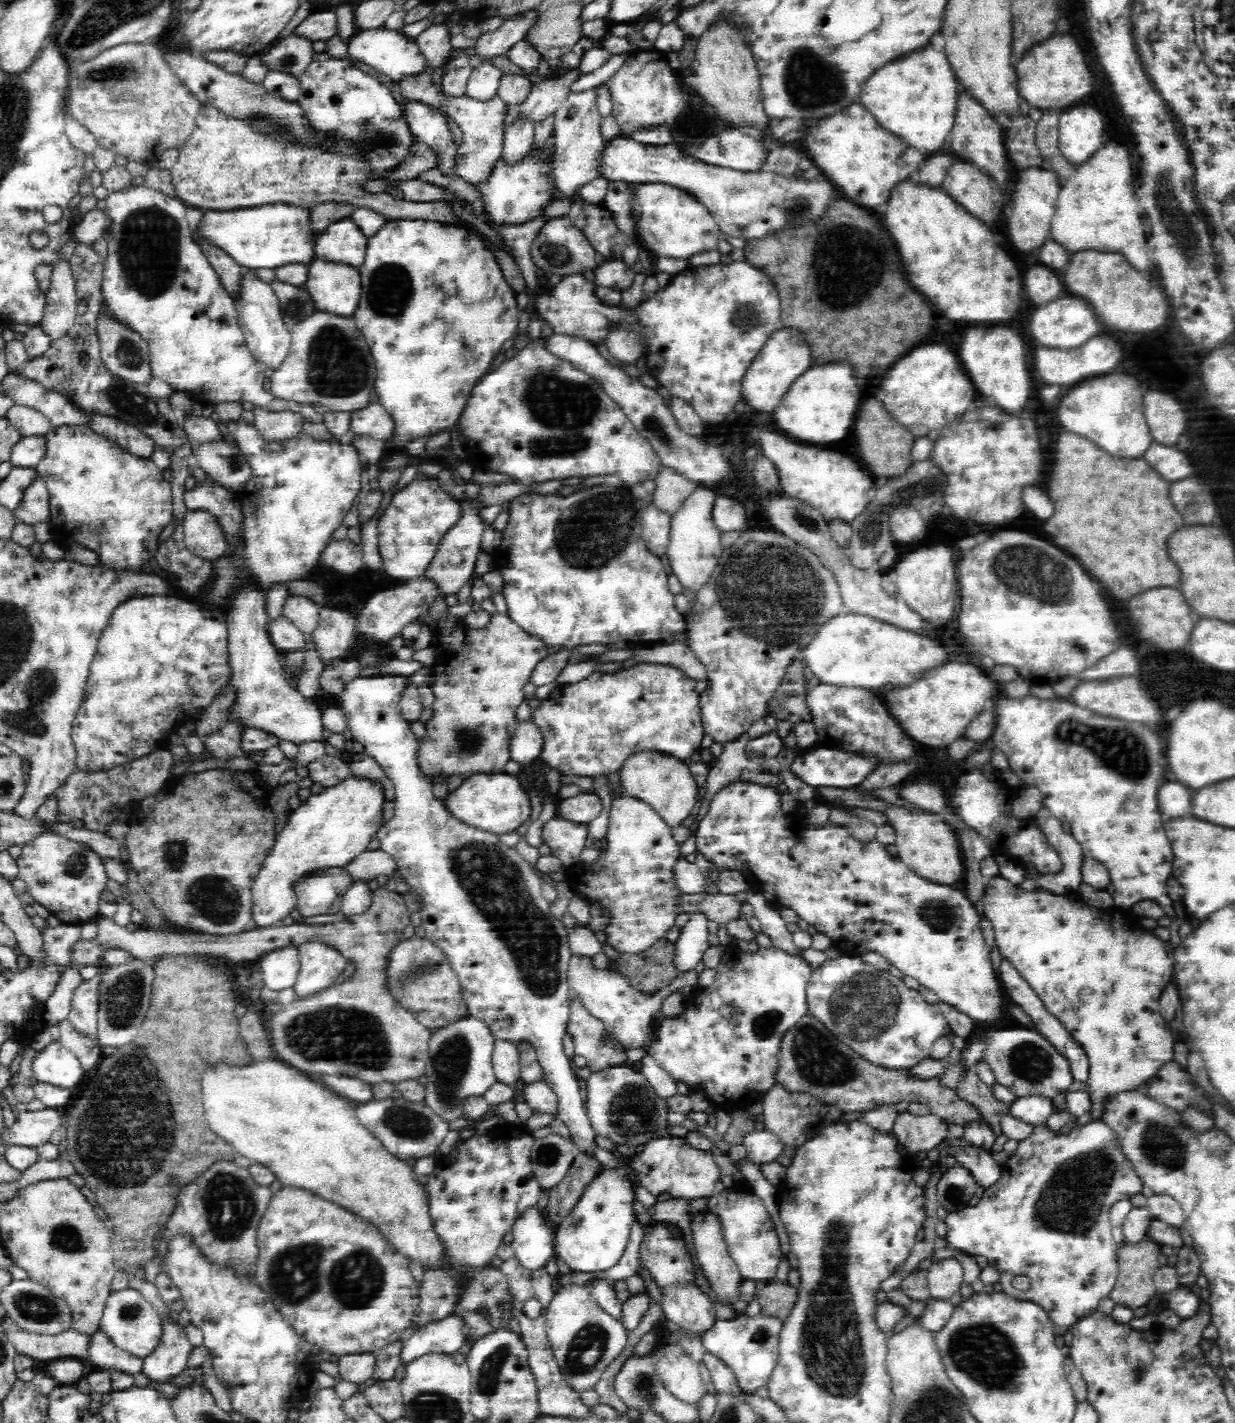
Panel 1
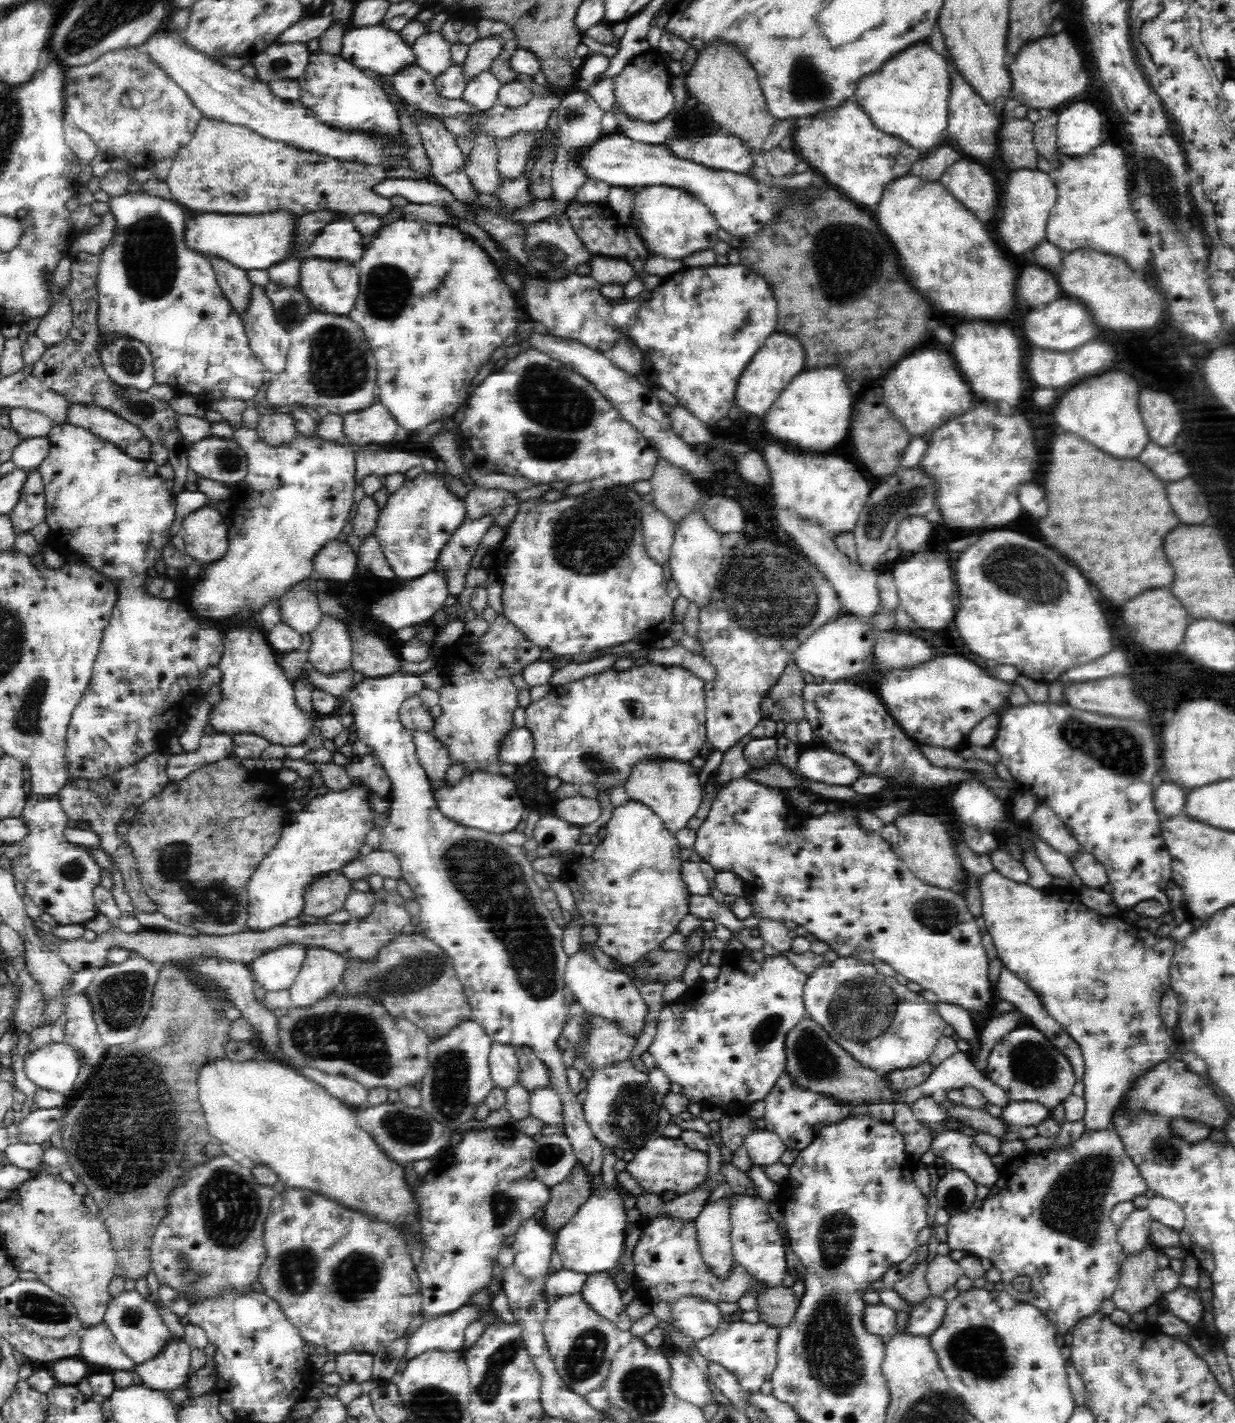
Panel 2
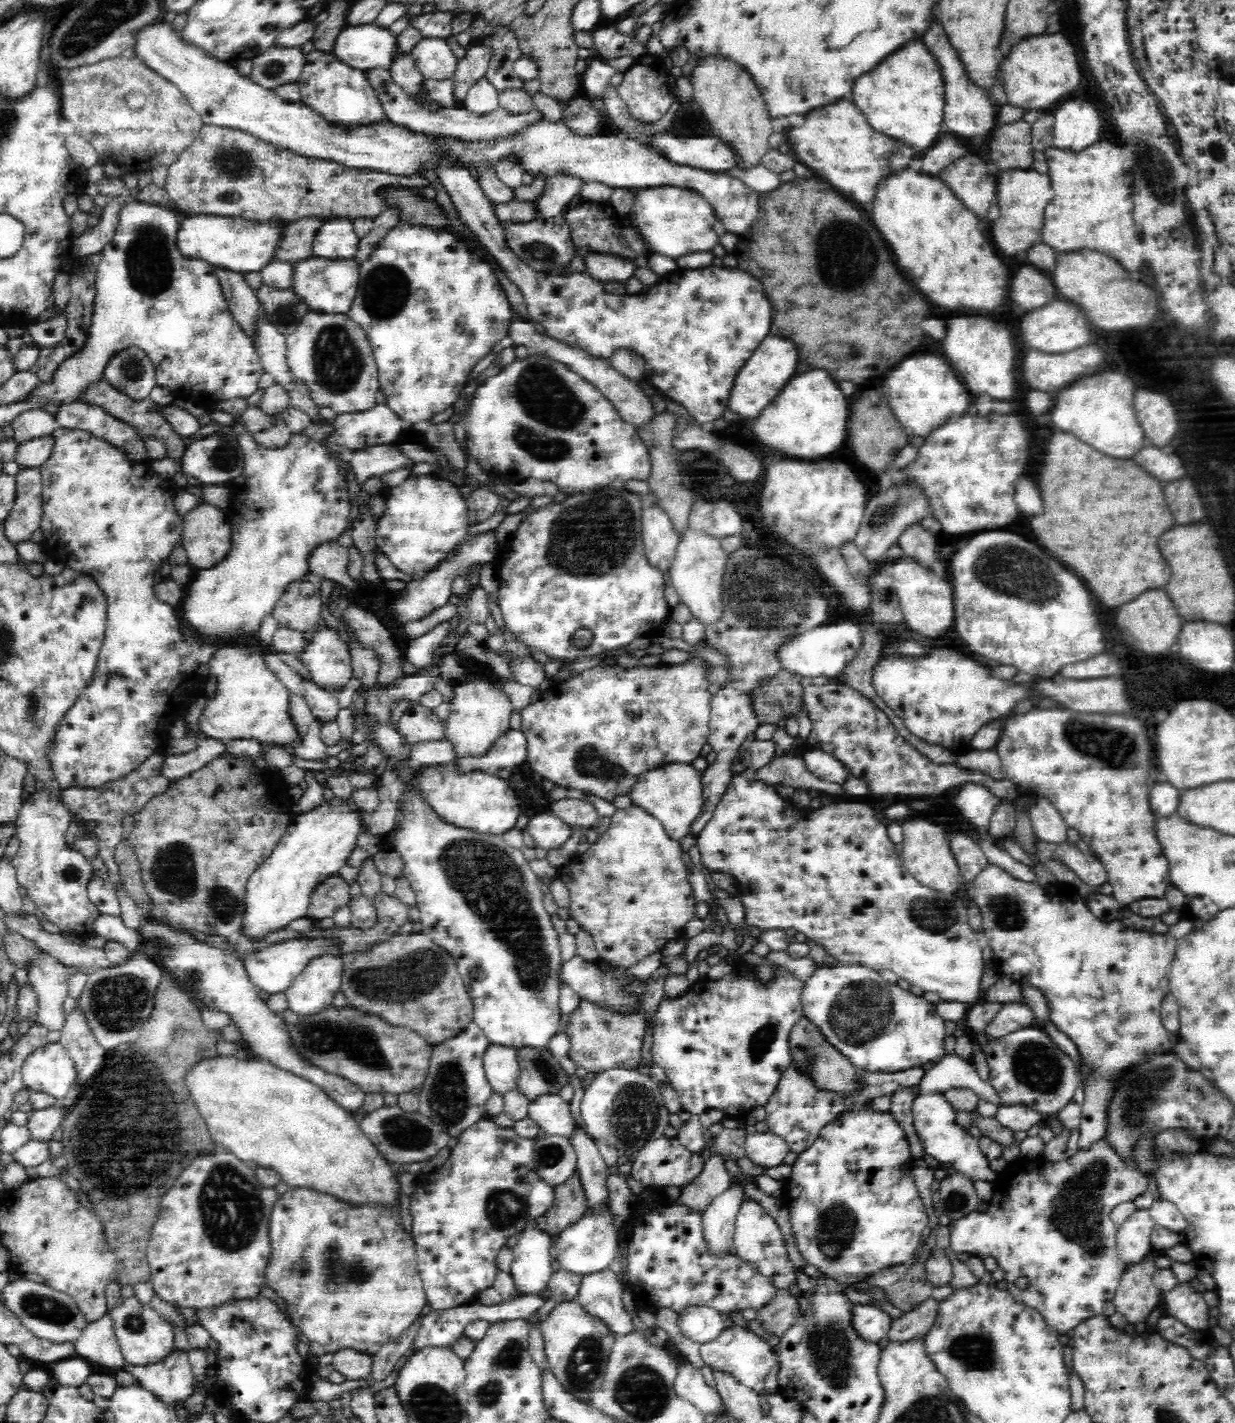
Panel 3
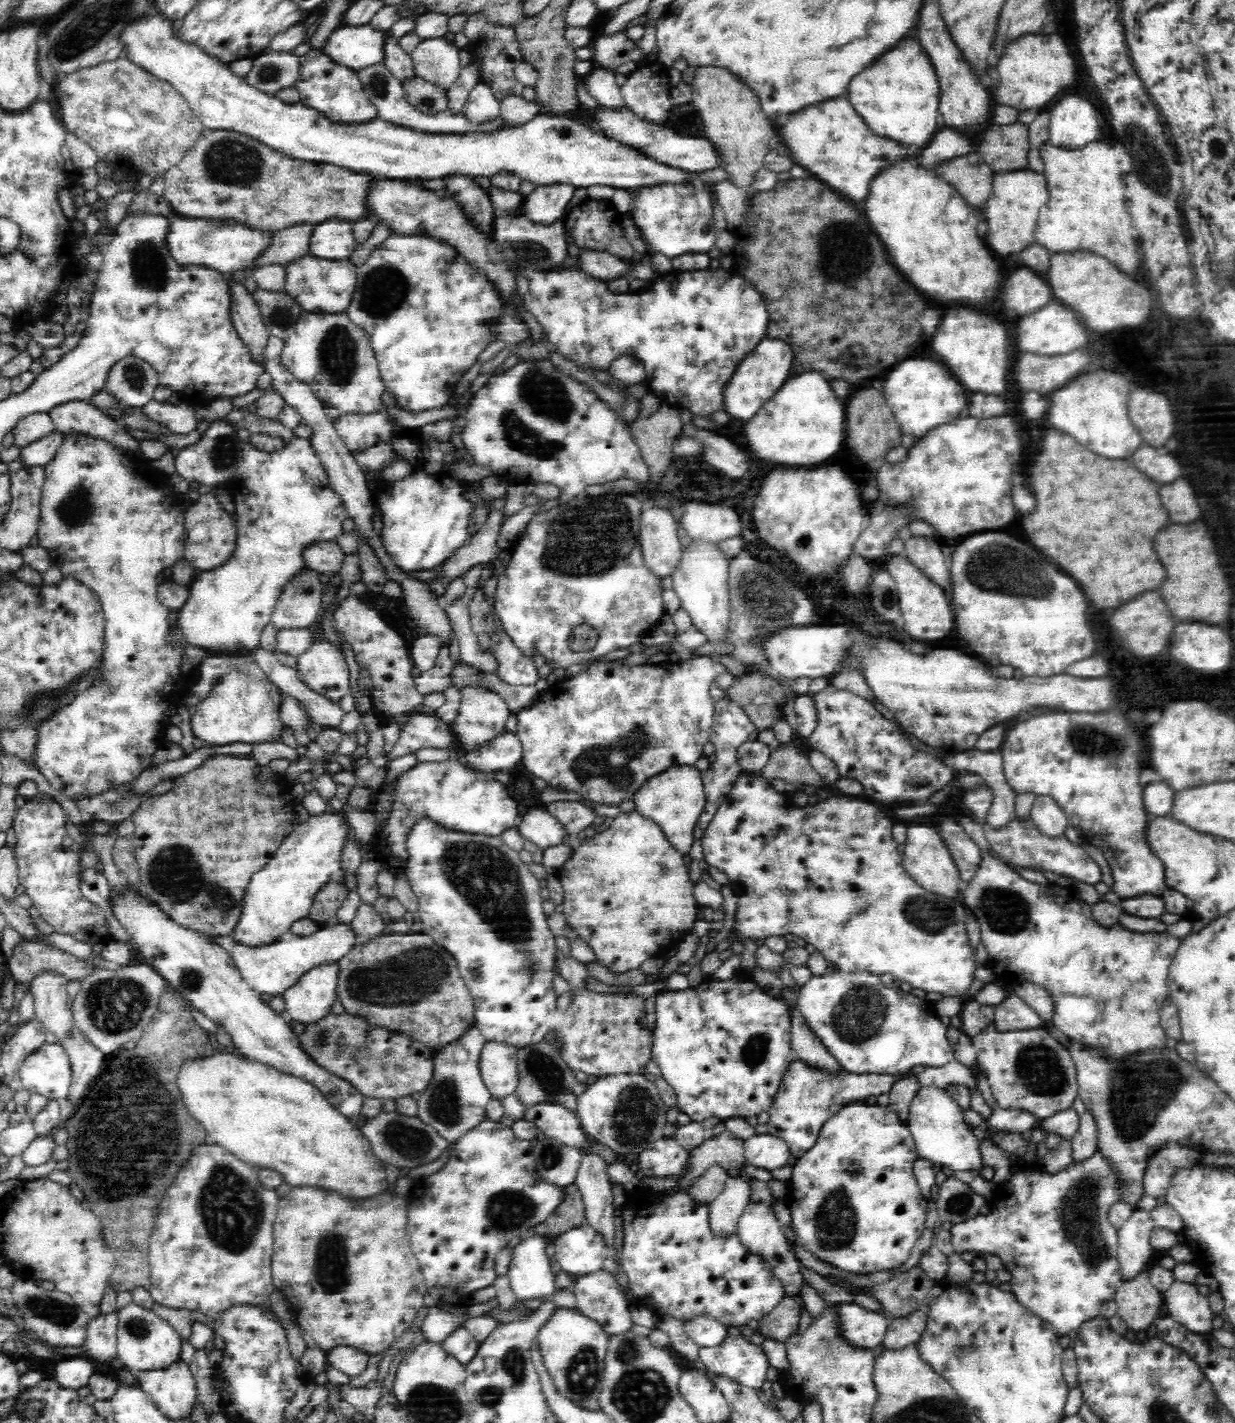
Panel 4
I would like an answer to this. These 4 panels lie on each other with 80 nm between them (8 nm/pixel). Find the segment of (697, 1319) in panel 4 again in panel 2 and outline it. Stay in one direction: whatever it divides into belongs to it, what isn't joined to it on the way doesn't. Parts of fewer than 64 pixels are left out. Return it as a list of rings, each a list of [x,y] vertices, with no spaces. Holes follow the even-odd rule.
[[[702,1297],[679,1298],[671,1304],[671,1313],[674,1327],[696,1342],[712,1335],[722,1322],[718,1306]]]

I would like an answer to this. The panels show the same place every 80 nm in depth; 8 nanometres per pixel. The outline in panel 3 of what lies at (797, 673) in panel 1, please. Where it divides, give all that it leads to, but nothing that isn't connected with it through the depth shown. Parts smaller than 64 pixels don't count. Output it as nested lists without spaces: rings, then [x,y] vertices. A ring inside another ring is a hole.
[[[778,670],[774,677],[762,682],[756,688],[752,688],[749,693],[752,698],[752,711],[756,713],[758,724],[777,724],[780,718],[790,718],[790,716],[798,717],[800,714],[800,702],[803,700],[802,685],[800,685],[798,678],[794,677],[792,673]]]

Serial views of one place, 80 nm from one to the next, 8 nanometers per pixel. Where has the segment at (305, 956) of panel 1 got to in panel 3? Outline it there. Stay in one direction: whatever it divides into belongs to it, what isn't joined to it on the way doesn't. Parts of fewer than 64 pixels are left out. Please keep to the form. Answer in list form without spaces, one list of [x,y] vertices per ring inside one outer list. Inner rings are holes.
[[[320,954],[319,957],[312,958],[292,985],[284,990],[283,994],[286,996],[288,1009],[300,1018],[320,1013],[320,1010],[332,1006],[331,1002],[341,986],[343,966],[340,958],[341,955],[332,954]]]

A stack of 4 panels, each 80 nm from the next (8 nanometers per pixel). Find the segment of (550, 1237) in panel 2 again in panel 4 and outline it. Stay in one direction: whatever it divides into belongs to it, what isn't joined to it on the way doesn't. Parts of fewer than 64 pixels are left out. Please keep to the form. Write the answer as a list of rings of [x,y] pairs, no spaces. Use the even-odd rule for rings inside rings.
[[[525,1236],[515,1246],[508,1268],[508,1283],[519,1302],[546,1301],[556,1289],[553,1261],[544,1251],[544,1236]]]

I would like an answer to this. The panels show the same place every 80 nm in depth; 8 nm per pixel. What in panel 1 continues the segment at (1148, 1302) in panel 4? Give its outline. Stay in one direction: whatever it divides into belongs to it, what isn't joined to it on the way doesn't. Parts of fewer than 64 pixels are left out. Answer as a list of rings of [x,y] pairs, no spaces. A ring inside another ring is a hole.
[[[1142,1239],[1139,1243],[1123,1242],[1117,1250],[1117,1281],[1111,1292],[1115,1304],[1126,1305],[1130,1310],[1145,1306],[1156,1296],[1158,1290],[1153,1283],[1156,1269],[1160,1267],[1161,1245]]]

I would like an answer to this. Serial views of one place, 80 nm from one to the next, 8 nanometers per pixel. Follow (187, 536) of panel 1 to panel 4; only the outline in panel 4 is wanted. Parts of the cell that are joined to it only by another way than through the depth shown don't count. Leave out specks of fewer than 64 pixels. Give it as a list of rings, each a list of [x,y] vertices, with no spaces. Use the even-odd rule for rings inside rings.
[[[219,486],[203,489],[200,499],[185,510],[186,534],[198,522],[203,523],[208,528],[208,534],[200,542],[185,541],[185,559],[190,562],[196,572],[214,570],[216,567],[222,566],[232,556],[233,550],[236,548],[236,519],[222,508],[220,500],[217,498],[218,491]]]

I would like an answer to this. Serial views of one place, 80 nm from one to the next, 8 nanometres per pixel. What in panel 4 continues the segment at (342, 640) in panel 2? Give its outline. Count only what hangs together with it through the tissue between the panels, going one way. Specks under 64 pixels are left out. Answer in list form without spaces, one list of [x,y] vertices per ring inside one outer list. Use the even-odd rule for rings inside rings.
[[[314,640],[313,646],[296,658],[296,666],[294,666],[294,669],[296,669],[300,681],[304,682],[306,687],[316,692],[316,694],[326,697],[326,699],[336,705],[339,704],[343,696],[351,694],[348,679],[348,665],[346,665],[344,656],[330,642],[326,642],[326,640],[324,642],[316,642]]]

